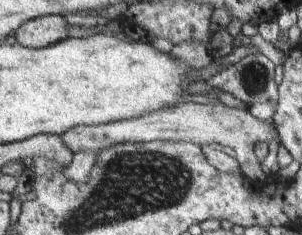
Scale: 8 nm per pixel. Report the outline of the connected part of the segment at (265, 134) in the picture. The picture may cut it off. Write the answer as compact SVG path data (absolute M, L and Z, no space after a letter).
M181 103L172 109L148 114L138 119L127 119L102 125L85 125L71 129L62 134L64 143L73 149L74 153L94 152L101 154L105 149L115 145L127 143L152 143L153 141L185 141L205 147L209 144L230 146L239 152L242 170L254 183L265 183L269 176L265 170L259 168L259 161L255 155L257 142L268 143L273 138L273 128L269 121L255 118L249 108L234 108L227 104L198 104Z

